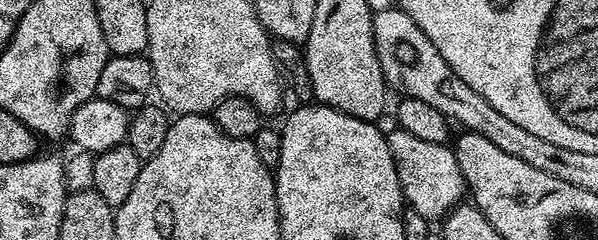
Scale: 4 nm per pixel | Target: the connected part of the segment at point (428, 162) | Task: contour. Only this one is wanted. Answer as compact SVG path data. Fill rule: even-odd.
M401 128L386 138L389 151L395 160L403 199L410 212L421 215L428 223L435 223L446 217L464 200L465 182L455 158L454 148L437 143L425 143L425 139L417 139L417 135L409 135L409 131Z

